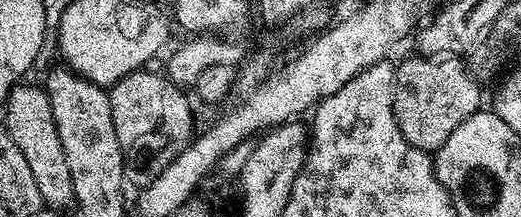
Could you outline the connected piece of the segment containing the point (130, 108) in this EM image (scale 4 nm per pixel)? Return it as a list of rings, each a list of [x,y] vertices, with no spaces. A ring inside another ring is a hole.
[[[140,71],[122,77],[110,86],[113,127],[117,131],[119,146],[126,164],[135,169],[135,181],[139,187],[150,184],[157,166],[151,160],[166,149],[184,150],[192,140],[191,128],[195,117],[191,114],[192,98],[186,97],[180,86],[167,80],[163,73]],[[191,100],[191,101],[190,101]]]

